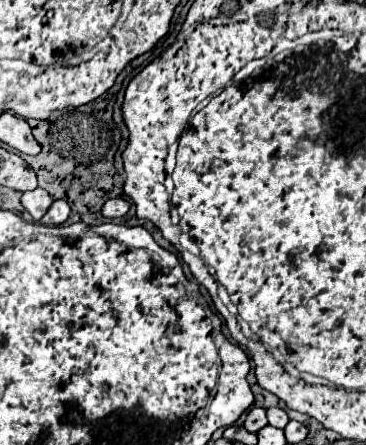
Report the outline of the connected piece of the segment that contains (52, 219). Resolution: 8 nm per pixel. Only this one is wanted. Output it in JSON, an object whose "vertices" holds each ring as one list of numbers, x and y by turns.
{"vertices":[[55,200,47,214,41,218,41,224,63,224,71,216,71,208,65,200]]}

